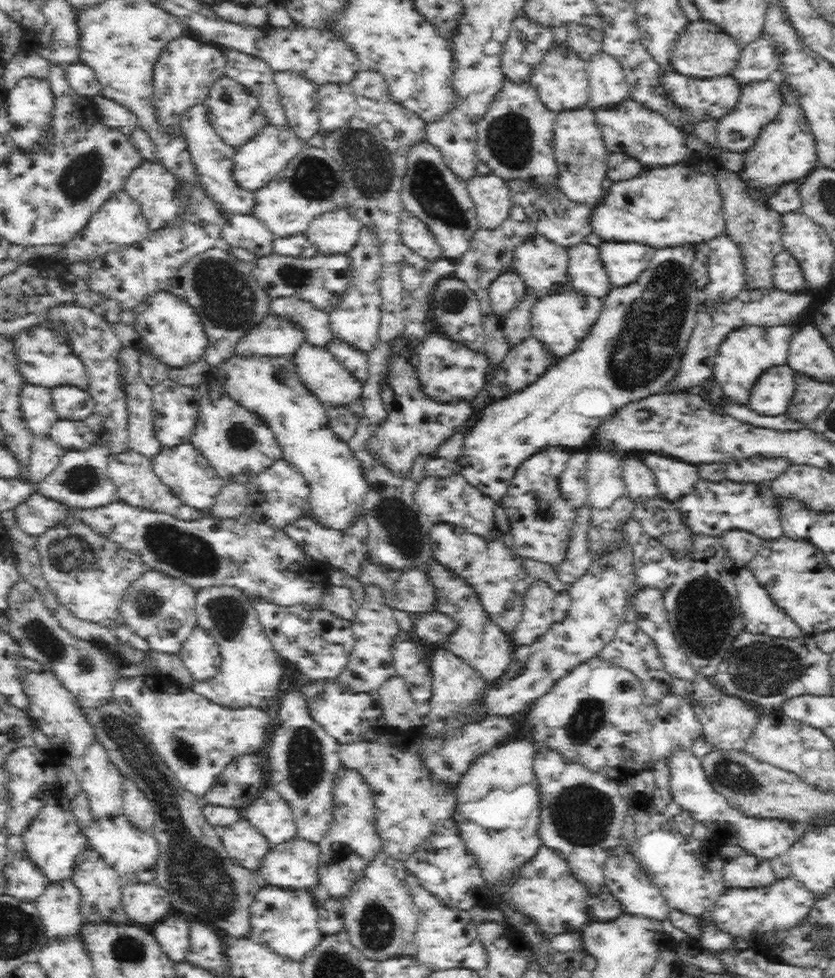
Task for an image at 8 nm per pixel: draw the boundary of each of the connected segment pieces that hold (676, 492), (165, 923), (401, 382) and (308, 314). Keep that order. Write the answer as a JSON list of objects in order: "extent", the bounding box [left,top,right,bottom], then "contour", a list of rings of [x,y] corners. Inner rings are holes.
[{"extent":[641,451,702,501],"contour":[[[650,451],[642,454],[641,461],[654,473],[660,487],[660,498],[668,501],[692,492],[697,478],[702,474],[702,470],[698,472],[698,468],[692,466],[693,463],[676,462]]]},{"extent":[152,916,189,961],"contour":[[[168,916],[152,928],[152,934],[170,960],[186,961],[189,950],[189,929],[184,920]]]},{"extent":[369,341,470,476],"contour":[[[399,341],[394,348],[393,378],[382,388],[382,402],[388,411],[387,418],[378,426],[376,435],[370,438],[369,451],[372,451],[391,472],[398,476],[409,474],[409,468],[418,455],[436,457],[436,448],[450,438],[452,430],[463,430],[470,420],[470,404],[458,401],[456,404],[438,404],[424,394],[418,381],[417,369],[407,360],[407,347]],[[440,418],[440,420],[436,420]],[[436,426],[436,428],[434,428]],[[464,426],[464,428],[462,428]]]},{"extent":[271,296,334,347],"contour":[[[296,296],[273,298],[271,313],[298,324],[306,334],[307,342],[312,345],[325,347],[334,337],[330,328],[330,314],[309,300]]]}]

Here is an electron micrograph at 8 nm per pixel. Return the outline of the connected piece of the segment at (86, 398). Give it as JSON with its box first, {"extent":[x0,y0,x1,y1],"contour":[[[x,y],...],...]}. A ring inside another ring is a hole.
{"extent":[51,385,95,421],"contour":[[[70,385],[54,387],[51,389],[51,395],[60,419],[84,421],[95,412],[92,395],[81,387]]]}

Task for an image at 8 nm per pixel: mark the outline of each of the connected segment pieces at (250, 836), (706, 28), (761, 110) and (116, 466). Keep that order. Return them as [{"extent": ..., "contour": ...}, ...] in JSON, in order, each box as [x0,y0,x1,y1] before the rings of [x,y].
[{"extent":[218,820,272,872],"contour":[[[244,820],[230,828],[218,828],[220,838],[224,840],[225,850],[230,858],[236,858],[240,864],[257,872],[271,852],[272,845],[267,838],[255,827]]]},{"extent":[673,20,742,78],"contour":[[[706,20],[691,21],[686,32],[674,45],[673,72],[686,76],[710,78],[732,75],[738,66],[742,45],[735,37],[724,32],[718,25]]]},{"extent":[717,78,782,152],"contour":[[[778,78],[744,84],[738,105],[717,120],[717,146],[726,151],[746,152],[756,144],[761,130],[776,119],[782,104]]]},{"extent":[108,449,208,521],"contour":[[[129,449],[122,453],[112,453],[108,464],[108,474],[112,481],[114,481],[114,484],[118,486],[120,501],[132,506],[162,511],[185,521],[200,520],[200,518],[208,515],[201,510],[184,504],[182,499],[178,498],[178,495],[174,495],[170,487],[166,486],[162,479],[154,473],[152,463],[147,456]]]}]

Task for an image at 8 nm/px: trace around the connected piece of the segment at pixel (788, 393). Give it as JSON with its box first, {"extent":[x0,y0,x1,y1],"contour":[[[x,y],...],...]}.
{"extent":[747,364,795,416],"contour":[[[788,364],[766,370],[751,386],[747,405],[766,416],[786,413],[795,387],[793,372]]]}

